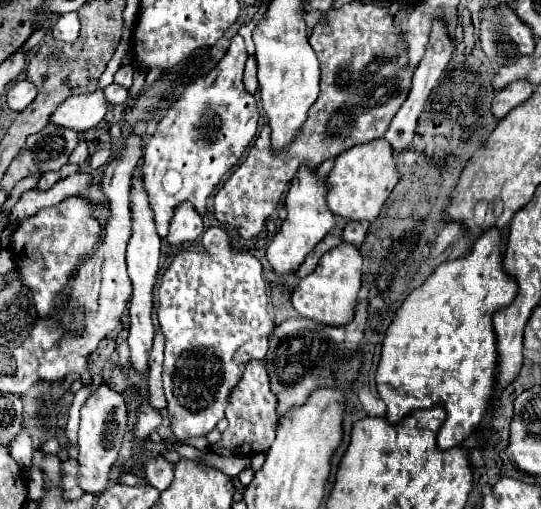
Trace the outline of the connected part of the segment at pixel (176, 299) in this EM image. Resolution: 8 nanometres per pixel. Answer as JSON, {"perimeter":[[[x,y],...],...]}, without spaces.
{"perimeter":[[[213,226],[207,230],[205,236],[205,244],[209,244],[203,252],[181,252],[173,258],[171,266],[165,270],[163,278],[161,278],[161,286],[159,286],[159,308],[157,308],[157,318],[159,318],[159,326],[165,334],[165,362],[163,362],[163,392],[167,398],[167,414],[171,418],[171,428],[173,434],[177,438],[195,438],[195,436],[205,436],[209,430],[215,428],[215,424],[225,416],[225,406],[229,402],[229,394],[235,388],[235,384],[241,380],[243,370],[247,366],[249,360],[255,358],[263,358],[269,350],[269,336],[275,330],[275,320],[269,314],[269,300],[267,300],[267,284],[265,284],[265,276],[263,276],[263,268],[261,262],[247,252],[233,252],[231,242],[227,238],[227,232],[219,226]]]}

